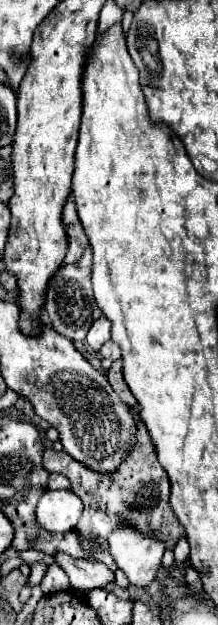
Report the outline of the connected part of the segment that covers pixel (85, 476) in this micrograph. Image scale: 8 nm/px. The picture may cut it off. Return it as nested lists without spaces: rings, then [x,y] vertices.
[[[131,409],[131,415],[135,417],[137,423],[137,443],[131,449],[129,457],[123,459],[121,467],[113,471],[113,475],[93,473],[89,471],[89,467],[71,459],[65,451],[55,451],[53,447],[43,449],[43,467],[63,473],[71,481],[71,491],[77,497],[81,497],[85,509],[75,531],[81,531],[81,535],[85,535],[87,539],[93,541],[109,539],[109,531],[113,531],[117,523],[125,523],[125,519],[129,519],[129,523],[133,523],[133,527],[141,527],[141,531],[157,531],[157,539],[165,543],[165,549],[175,549],[177,541],[185,535],[181,525],[177,523],[177,517],[169,507],[171,485],[167,473],[163,471],[163,467],[155,457],[155,443],[149,437],[145,425],[139,421],[135,409]]]

